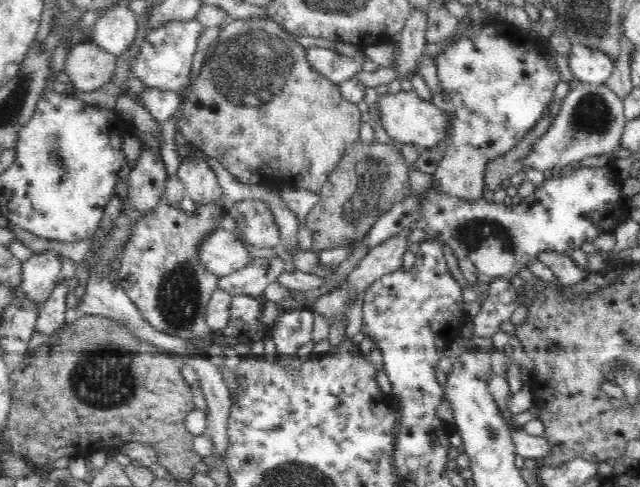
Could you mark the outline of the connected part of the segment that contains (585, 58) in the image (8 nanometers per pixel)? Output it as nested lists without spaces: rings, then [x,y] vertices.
[[[572,44],[567,63],[576,79],[594,85],[605,85],[614,70],[610,55],[581,44]]]

